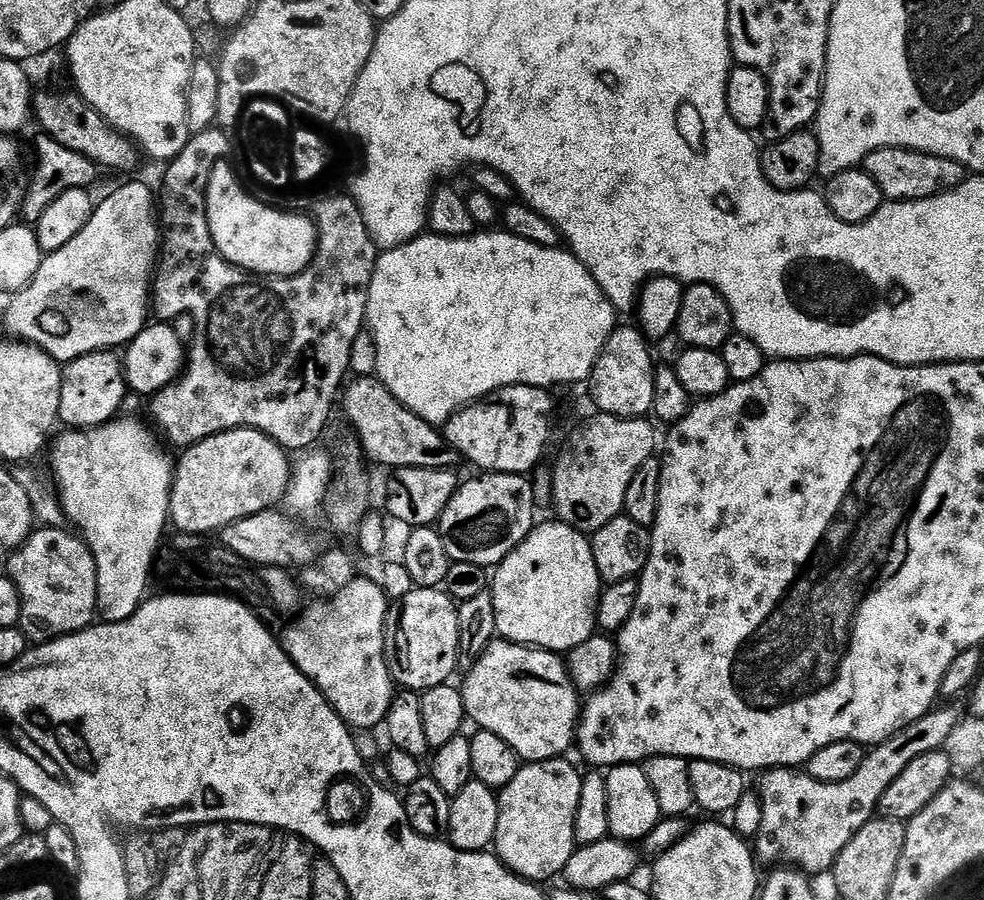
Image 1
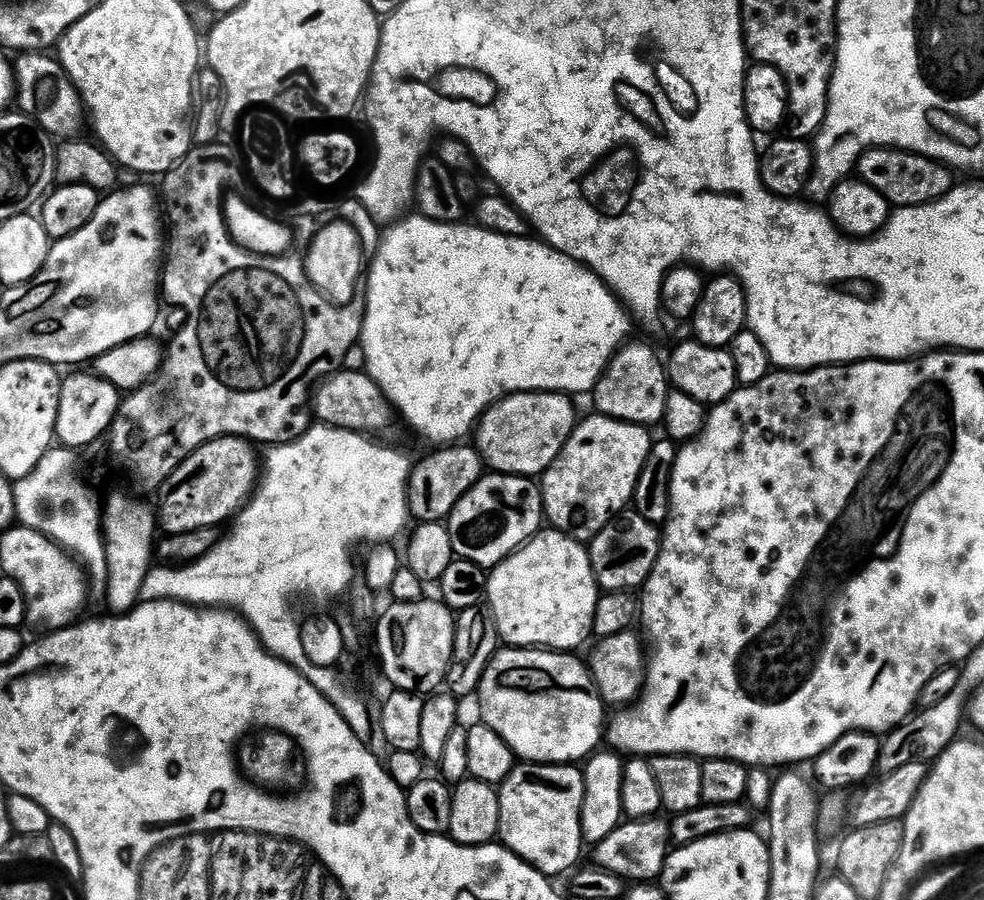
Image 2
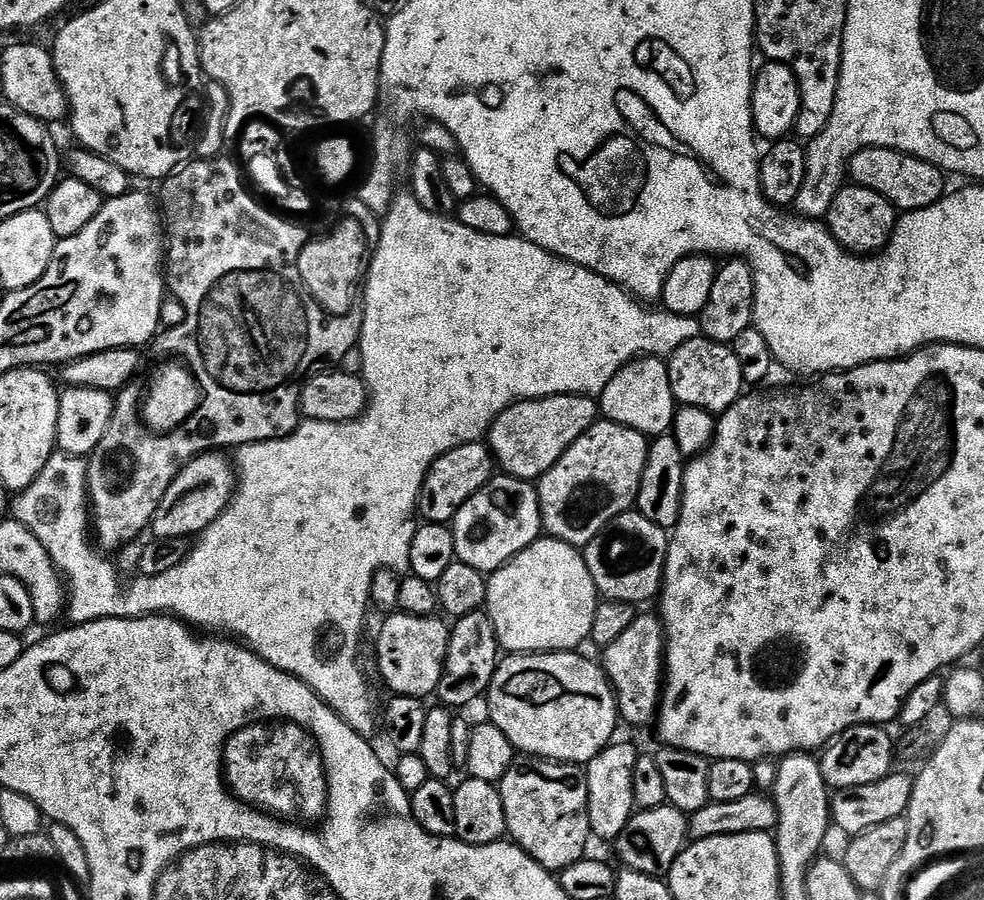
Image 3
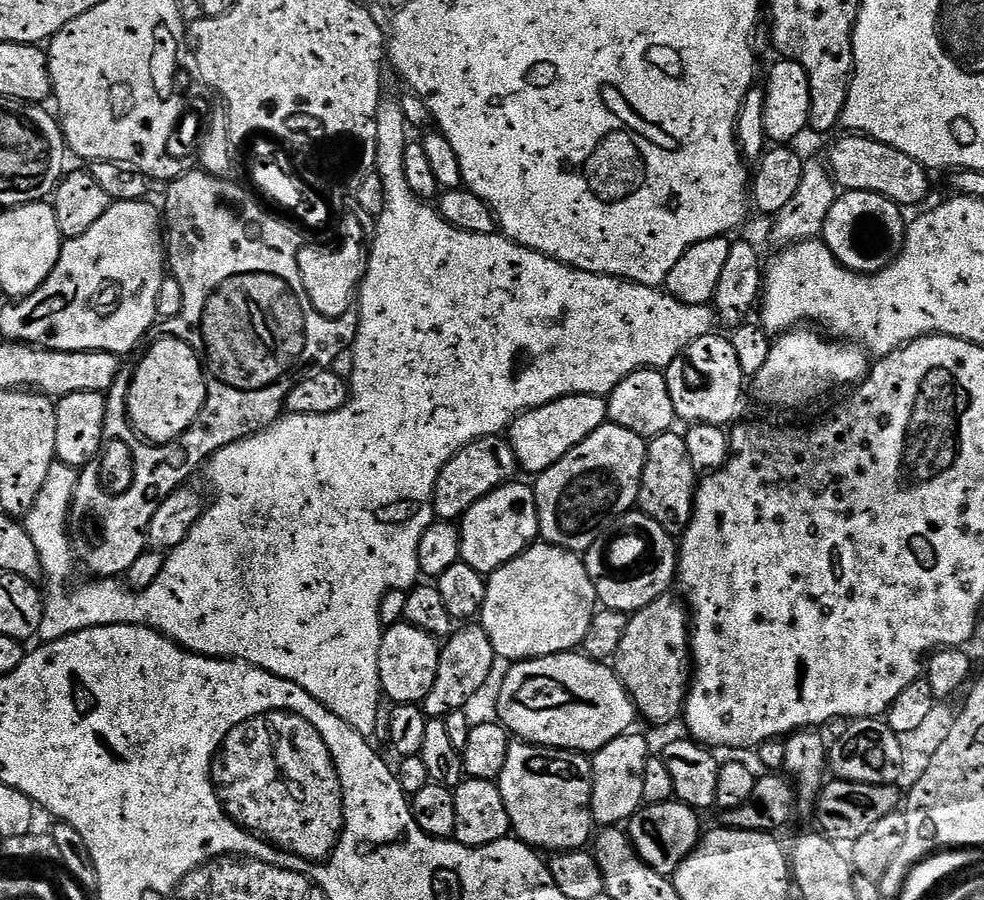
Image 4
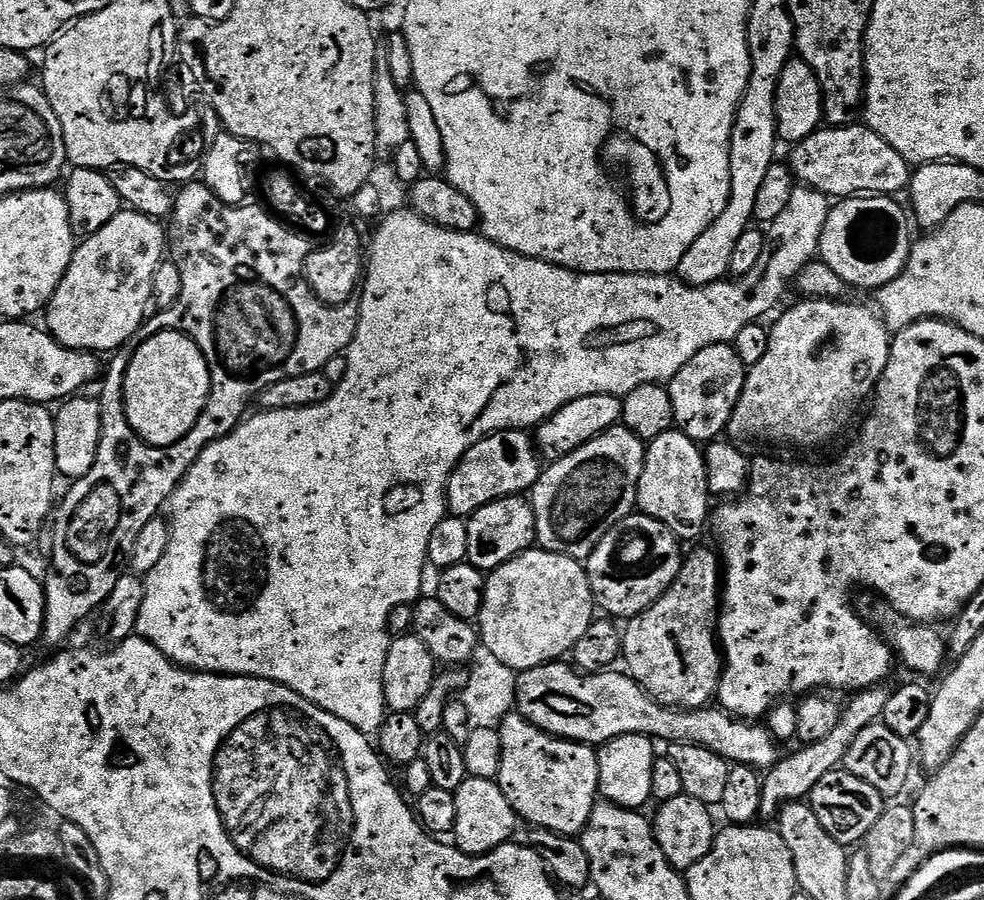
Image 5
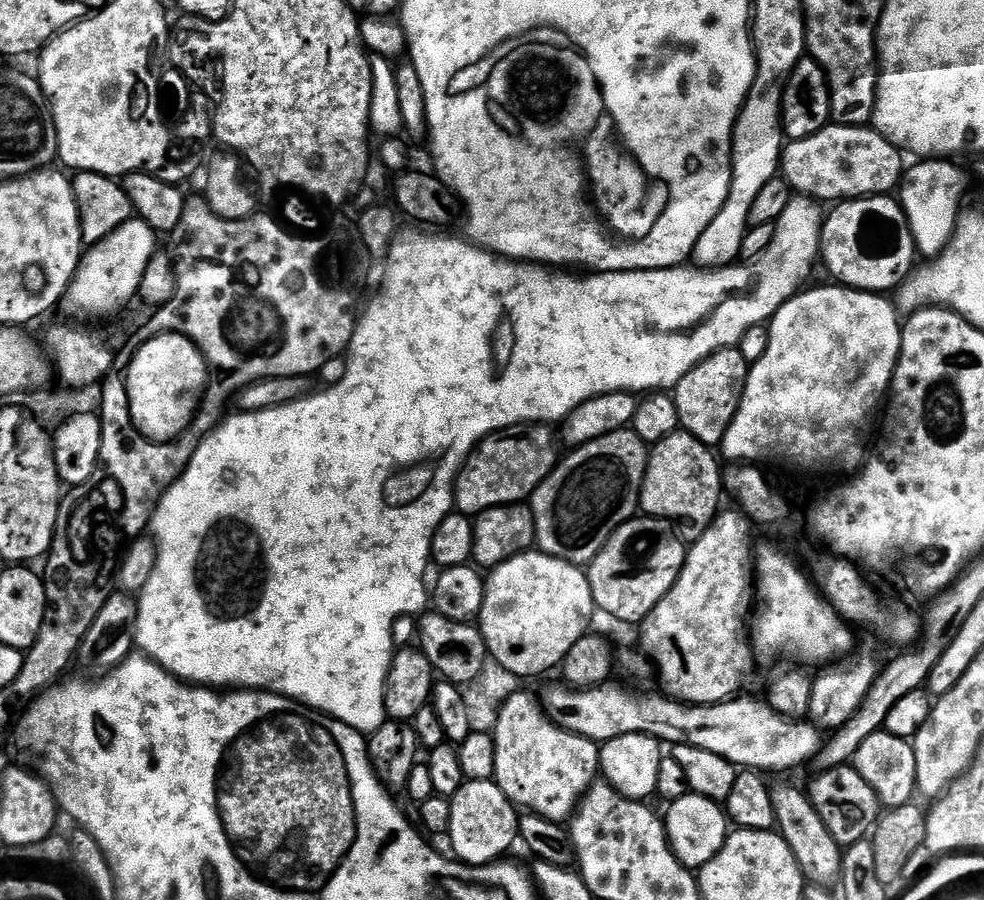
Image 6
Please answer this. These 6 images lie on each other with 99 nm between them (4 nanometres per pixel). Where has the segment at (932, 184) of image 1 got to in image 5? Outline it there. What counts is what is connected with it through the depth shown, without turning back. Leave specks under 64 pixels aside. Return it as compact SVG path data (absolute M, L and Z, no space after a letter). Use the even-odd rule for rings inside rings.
M859 123L850 124L847 128L821 127L812 136L807 136L802 143L791 149L792 160L790 167L801 185L815 188L817 192L823 192L829 198L855 198L861 194L874 196L892 196L900 194L909 187L910 165L890 142L886 142L874 130Z

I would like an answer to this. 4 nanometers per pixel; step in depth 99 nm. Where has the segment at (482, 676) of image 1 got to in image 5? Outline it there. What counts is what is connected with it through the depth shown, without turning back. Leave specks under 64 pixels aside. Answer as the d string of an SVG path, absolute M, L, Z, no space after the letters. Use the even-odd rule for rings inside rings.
M568 662L531 668L519 673L515 711L535 728L578 744L603 746L619 736L640 734L674 744L697 744L726 761L749 764L757 770L770 769L780 759L778 741L767 727L731 716L719 706L691 710L668 708L644 693L631 676L616 671L585 674Z

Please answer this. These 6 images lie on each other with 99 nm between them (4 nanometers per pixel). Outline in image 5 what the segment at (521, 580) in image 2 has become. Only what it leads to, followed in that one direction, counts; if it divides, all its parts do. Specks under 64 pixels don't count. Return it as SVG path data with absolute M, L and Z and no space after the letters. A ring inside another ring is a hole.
M529 550L507 560L500 568L493 568L487 577L482 610L478 617L478 636L499 662L519 674L543 664L555 664L567 657L578 638L590 630L593 619L592 587L585 565L562 554Z

